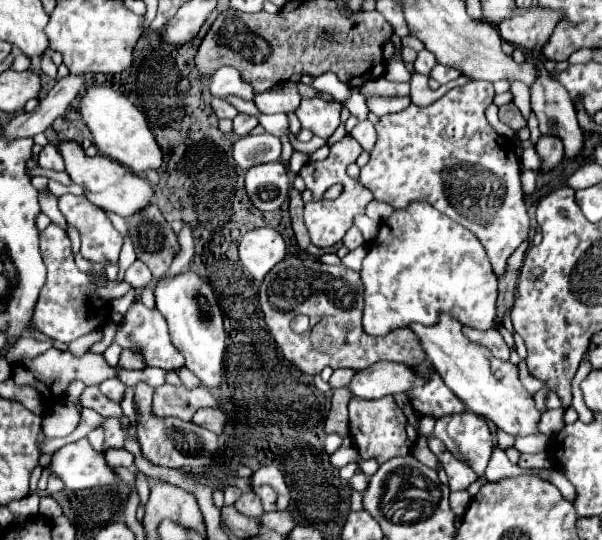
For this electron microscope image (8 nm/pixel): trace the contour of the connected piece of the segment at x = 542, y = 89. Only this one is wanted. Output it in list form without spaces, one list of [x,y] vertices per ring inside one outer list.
[[[542,60],[536,62],[536,68],[540,68],[540,80],[536,80],[536,84],[530,88],[530,94],[532,94],[530,100],[532,100],[532,112],[538,116],[538,122],[540,122],[540,132],[548,134],[548,136],[558,136],[564,142],[566,160],[576,160],[582,154],[584,140],[582,140],[582,130],[576,120],[574,104],[572,104],[566,88],[548,76],[548,70],[544,68]]]

